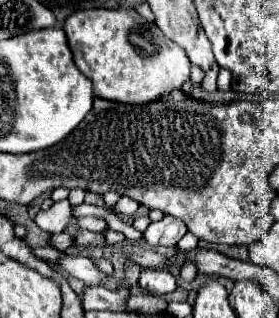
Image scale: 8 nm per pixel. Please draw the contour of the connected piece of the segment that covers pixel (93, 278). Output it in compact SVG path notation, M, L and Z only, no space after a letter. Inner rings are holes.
M65 256L63 260L59 260L61 268L83 280L85 284L91 284L91 286L105 286L105 282L109 282L109 274L105 274L103 270L99 270L89 258L83 258L83 256Z

